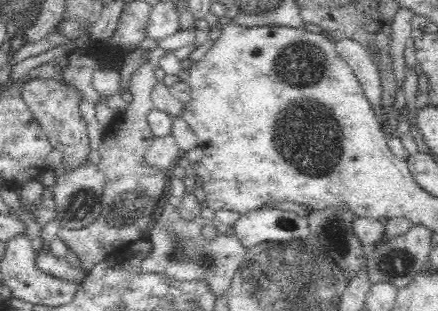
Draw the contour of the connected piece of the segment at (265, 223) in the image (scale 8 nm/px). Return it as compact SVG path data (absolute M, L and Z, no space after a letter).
M262 208L241 214L232 233L246 249L268 242L310 238L305 217L279 208Z

